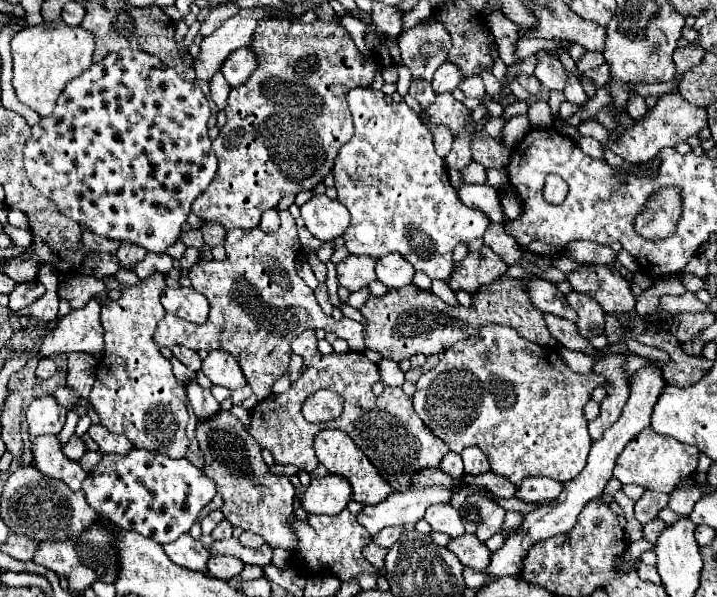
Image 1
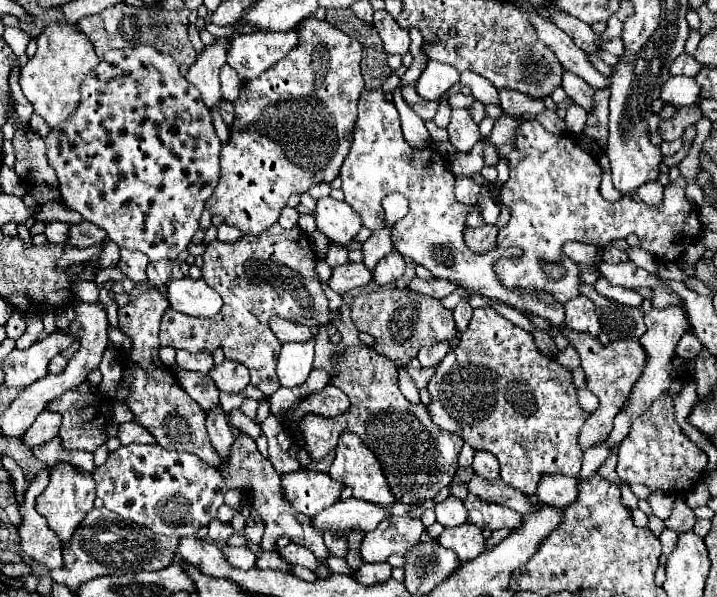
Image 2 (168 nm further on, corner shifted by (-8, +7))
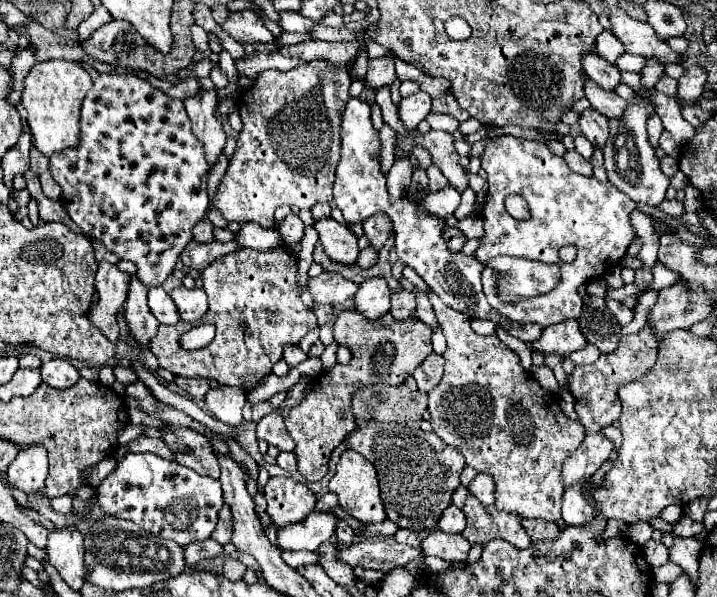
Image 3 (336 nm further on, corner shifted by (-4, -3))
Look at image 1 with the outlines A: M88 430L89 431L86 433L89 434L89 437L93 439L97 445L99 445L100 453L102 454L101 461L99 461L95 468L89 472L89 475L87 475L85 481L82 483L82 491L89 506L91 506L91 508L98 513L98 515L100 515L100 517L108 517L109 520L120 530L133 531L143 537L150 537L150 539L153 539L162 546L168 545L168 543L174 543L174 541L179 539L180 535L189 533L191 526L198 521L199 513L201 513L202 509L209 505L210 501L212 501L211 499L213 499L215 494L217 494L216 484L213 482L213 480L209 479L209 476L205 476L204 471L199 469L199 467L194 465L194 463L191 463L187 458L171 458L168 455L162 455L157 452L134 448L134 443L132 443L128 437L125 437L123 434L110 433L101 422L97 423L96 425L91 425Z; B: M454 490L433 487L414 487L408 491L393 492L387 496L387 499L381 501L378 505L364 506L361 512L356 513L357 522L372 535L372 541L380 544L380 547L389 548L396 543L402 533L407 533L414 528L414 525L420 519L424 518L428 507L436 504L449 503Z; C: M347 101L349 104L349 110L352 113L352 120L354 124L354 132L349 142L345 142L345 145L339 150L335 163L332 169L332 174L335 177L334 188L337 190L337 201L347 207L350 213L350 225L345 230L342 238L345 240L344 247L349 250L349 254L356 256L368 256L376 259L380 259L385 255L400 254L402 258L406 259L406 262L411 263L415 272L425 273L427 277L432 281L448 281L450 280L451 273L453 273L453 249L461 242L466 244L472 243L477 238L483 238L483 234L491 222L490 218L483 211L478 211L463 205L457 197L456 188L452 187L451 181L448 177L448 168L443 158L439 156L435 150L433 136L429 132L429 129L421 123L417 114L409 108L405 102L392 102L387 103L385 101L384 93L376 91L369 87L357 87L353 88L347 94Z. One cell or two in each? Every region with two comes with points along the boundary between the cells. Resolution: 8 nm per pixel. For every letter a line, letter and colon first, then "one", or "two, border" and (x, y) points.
A: two, border (134, 448), (124, 454), (102, 454)
B: two, border (413, 526), (390, 525), (372, 536)
C: one

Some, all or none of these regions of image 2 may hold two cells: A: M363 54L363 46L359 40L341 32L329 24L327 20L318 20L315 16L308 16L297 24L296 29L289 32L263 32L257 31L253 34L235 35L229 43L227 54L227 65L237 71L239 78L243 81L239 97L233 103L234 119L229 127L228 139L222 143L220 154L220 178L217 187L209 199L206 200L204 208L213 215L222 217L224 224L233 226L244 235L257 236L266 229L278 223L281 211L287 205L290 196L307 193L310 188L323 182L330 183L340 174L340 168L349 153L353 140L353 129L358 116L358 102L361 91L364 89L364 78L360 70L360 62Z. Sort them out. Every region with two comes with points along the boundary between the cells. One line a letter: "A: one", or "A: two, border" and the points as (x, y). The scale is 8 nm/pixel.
A: two, border (296, 29), (295, 31), (298, 34), (297, 44), (283, 58), (254, 78), (243, 82)

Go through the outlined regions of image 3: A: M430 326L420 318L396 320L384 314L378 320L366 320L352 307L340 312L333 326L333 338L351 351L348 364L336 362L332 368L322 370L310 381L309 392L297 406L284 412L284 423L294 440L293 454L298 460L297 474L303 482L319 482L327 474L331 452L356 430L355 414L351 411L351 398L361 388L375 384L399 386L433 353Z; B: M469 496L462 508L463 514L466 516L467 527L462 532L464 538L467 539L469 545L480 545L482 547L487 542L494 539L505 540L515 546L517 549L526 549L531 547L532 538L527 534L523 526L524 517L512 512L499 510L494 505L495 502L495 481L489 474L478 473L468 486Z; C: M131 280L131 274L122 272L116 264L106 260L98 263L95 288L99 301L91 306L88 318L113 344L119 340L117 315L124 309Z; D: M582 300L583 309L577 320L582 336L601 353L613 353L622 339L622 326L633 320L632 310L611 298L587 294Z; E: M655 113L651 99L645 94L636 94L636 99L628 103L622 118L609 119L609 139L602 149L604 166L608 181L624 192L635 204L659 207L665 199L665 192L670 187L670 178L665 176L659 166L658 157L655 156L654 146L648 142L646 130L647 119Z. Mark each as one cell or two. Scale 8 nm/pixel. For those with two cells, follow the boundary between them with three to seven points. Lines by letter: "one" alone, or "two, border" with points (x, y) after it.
A: one
B: two, border (471, 494), (484, 505), (493, 505)
C: one
D: two, border (606, 298), (606, 307), (622, 325)
E: one

